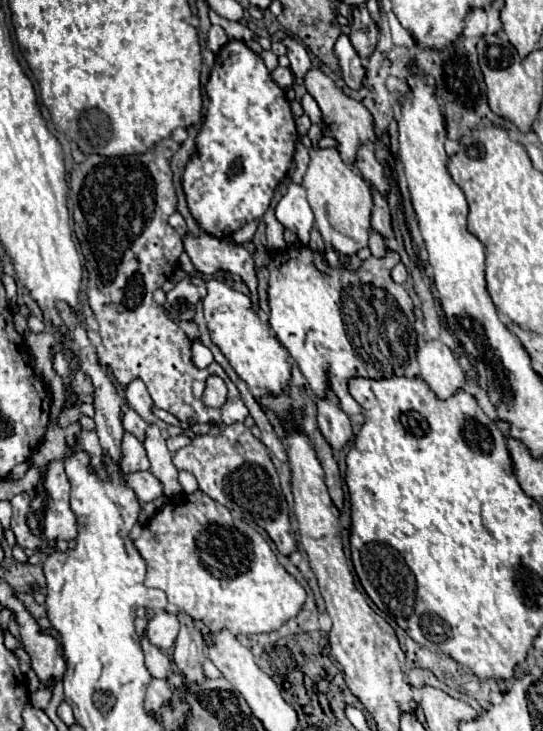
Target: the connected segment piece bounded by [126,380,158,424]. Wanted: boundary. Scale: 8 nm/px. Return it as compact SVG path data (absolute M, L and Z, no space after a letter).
M134 380L128 388L126 388L126 400L130 404L132 410L136 410L148 424L156 424L156 416L152 412L152 398L146 390L146 386L142 384L142 380Z

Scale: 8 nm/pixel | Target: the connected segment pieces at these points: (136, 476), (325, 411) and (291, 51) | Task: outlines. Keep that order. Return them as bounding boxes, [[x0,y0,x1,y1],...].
[[126,470,164,502],[318,392,352,456],[284,40,312,80]]

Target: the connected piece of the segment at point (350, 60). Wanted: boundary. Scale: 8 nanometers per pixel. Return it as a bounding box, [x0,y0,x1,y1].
[334,34,364,90]

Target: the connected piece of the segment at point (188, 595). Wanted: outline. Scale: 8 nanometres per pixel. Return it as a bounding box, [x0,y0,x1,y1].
[134,490,304,634]

